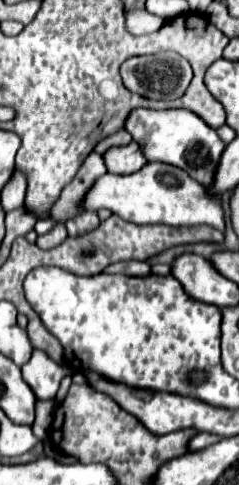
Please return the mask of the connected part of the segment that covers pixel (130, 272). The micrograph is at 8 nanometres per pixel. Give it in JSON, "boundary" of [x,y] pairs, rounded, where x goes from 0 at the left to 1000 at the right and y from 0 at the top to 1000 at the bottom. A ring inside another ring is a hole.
{"boundary":[[[573,536],[464,544],[464,548],[448,548],[448,557],[431,557],[431,561],[464,561],[464,565],[498,561],[498,565],[531,565],[531,569],[615,569],[615,565],[632,565],[623,544],[615,544],[615,540],[573,540]]]}

